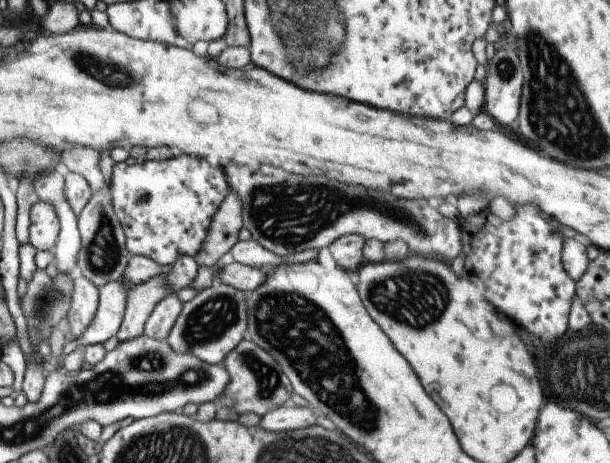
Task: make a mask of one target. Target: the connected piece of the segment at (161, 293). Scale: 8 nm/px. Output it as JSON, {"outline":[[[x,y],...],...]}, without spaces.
{"outline":[[[165,272],[146,278],[146,282],[138,282],[134,288],[126,292],[126,302],[124,302],[124,314],[115,336],[118,343],[130,340],[142,335],[144,322],[152,312],[152,309],[162,298],[172,296],[174,292],[166,290],[164,284]]]}

